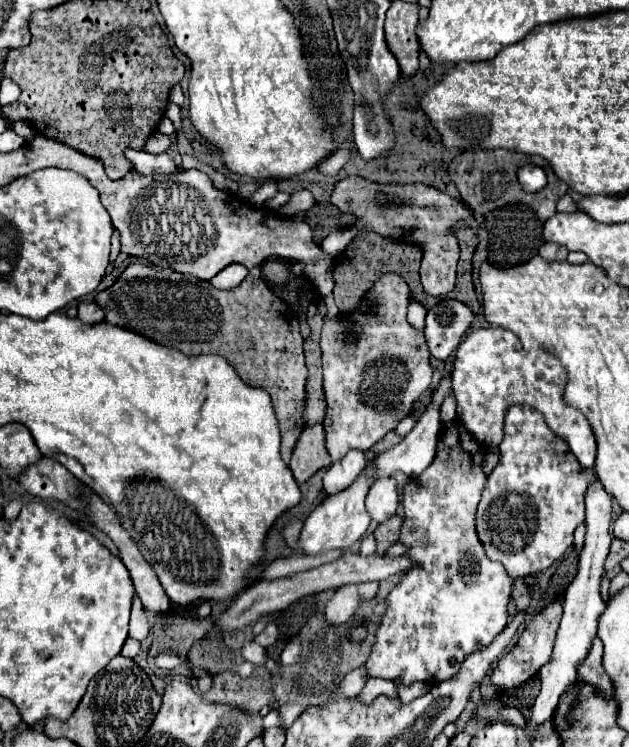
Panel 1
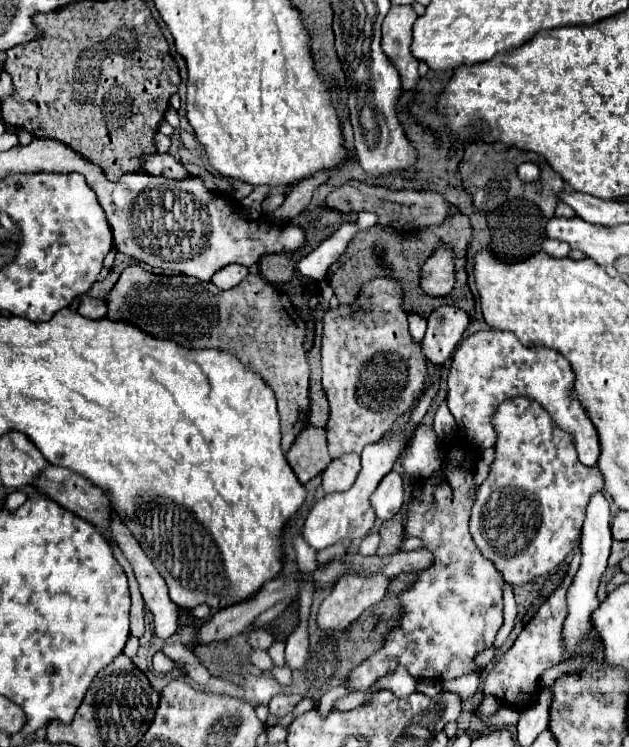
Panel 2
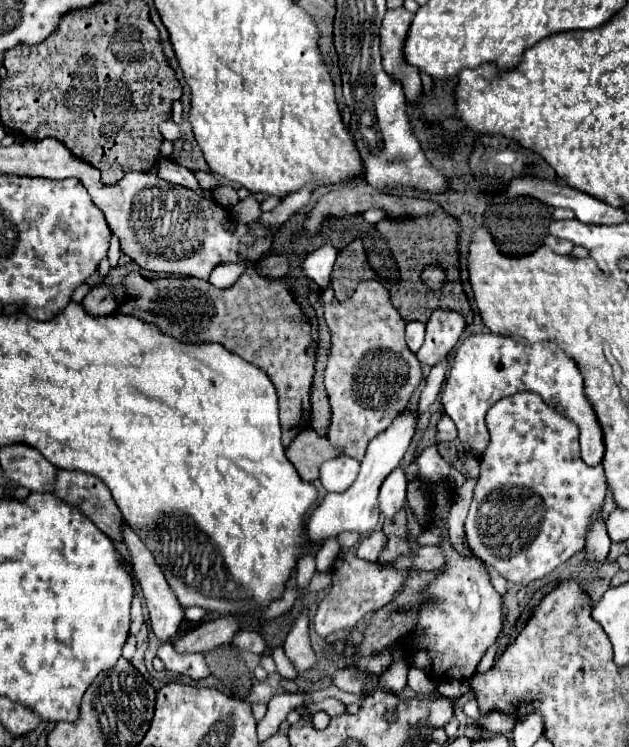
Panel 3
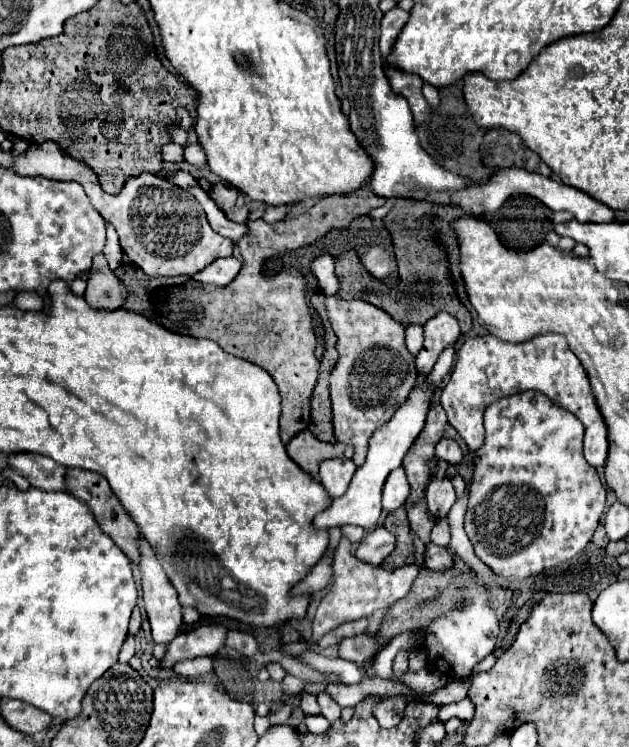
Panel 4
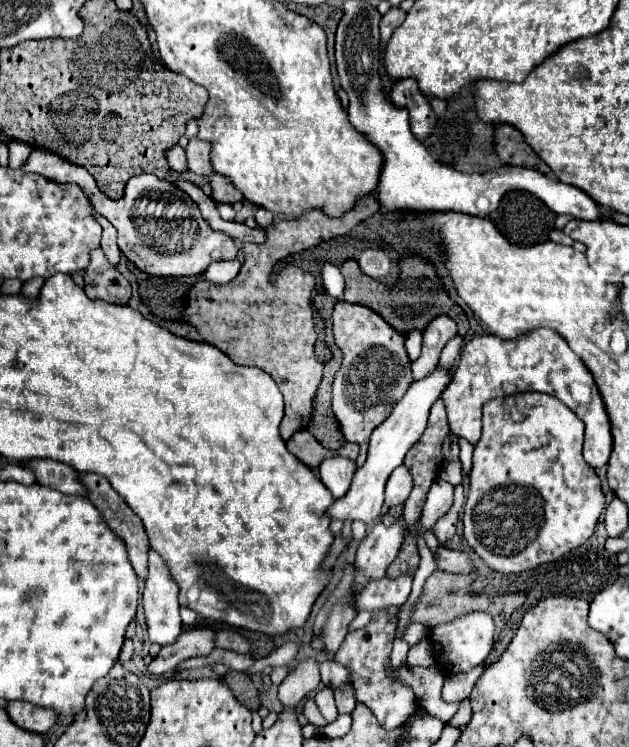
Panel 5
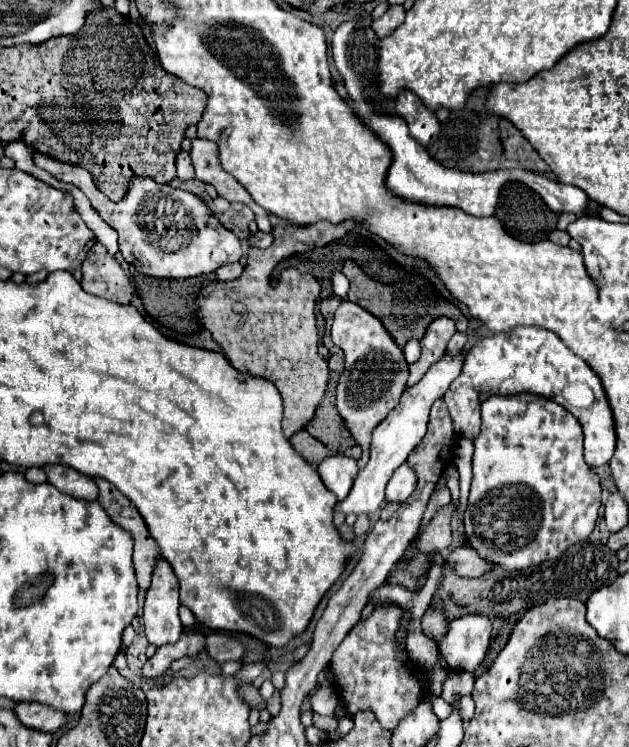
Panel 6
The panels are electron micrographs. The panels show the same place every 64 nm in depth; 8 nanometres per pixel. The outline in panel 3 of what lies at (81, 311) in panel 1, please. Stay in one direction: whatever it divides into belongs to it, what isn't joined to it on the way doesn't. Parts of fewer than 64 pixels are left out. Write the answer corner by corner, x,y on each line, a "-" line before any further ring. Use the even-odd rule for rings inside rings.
98,288
98,290
90,290
86,294
86,298
82,300
82,306
90,316
108,316
116,310
118,302
110,294
110,290

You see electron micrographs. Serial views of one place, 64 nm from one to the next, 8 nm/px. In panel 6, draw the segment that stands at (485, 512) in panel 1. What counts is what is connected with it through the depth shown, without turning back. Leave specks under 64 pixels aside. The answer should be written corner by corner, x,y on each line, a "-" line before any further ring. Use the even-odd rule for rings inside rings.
514,394
514,396
490,396
482,402
482,432
474,440
476,452
474,452
474,478
470,486
470,498
468,498
468,508
464,512
464,530
468,538
468,546
474,548
480,556
486,560
492,560
496,566
504,570
524,570
528,566
536,566
540,562
552,560
560,556
566,548
570,548
576,542
582,542
590,536
590,532
596,526
598,520
598,510
600,510
600,478
598,474
584,462
582,456
582,428
580,422
558,402
538,396
538,394

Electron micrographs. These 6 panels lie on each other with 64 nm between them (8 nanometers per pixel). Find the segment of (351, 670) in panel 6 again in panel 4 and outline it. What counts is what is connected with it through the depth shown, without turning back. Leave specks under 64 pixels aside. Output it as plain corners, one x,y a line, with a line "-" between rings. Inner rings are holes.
358,634
352,638
344,638
340,642
340,658
352,660
356,664
364,664
370,660
382,646
378,644
378,638
374,634
-
384,696
384,700
374,710
374,716
378,718
380,726
392,728
392,726
396,726
400,722
400,718
404,714
404,706
406,706
404,698
388,698
388,696

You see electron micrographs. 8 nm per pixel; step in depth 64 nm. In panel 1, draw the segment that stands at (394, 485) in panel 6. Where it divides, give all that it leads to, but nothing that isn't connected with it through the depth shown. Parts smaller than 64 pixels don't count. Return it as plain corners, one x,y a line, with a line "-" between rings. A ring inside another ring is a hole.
394,478
378,480
368,496
366,496
366,510
374,522
384,522
396,514
398,508
398,486

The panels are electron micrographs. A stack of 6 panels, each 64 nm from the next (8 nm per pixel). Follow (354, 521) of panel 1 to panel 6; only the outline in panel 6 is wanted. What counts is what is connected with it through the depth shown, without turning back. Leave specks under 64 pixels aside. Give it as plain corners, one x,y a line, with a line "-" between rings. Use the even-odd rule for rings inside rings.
444,356
440,358
436,364
432,364
432,368
424,374
424,378
406,388
406,392
402,394
402,400
398,402
398,406
386,416
386,420
376,426
374,434
372,434
372,448
370,448
370,460
368,464
358,472
354,486
350,490
350,494
346,496
346,500
336,504
336,512
348,516
348,514
366,514
366,516
374,516
382,502
384,502
384,488
392,476
392,472
406,462
408,454
420,444
420,440
426,434
426,424
428,424
428,414
430,414
430,406
434,404
434,400
442,398
444,392
448,390
448,386
452,384
454,378
458,378
460,370
462,370
462,362
464,356

